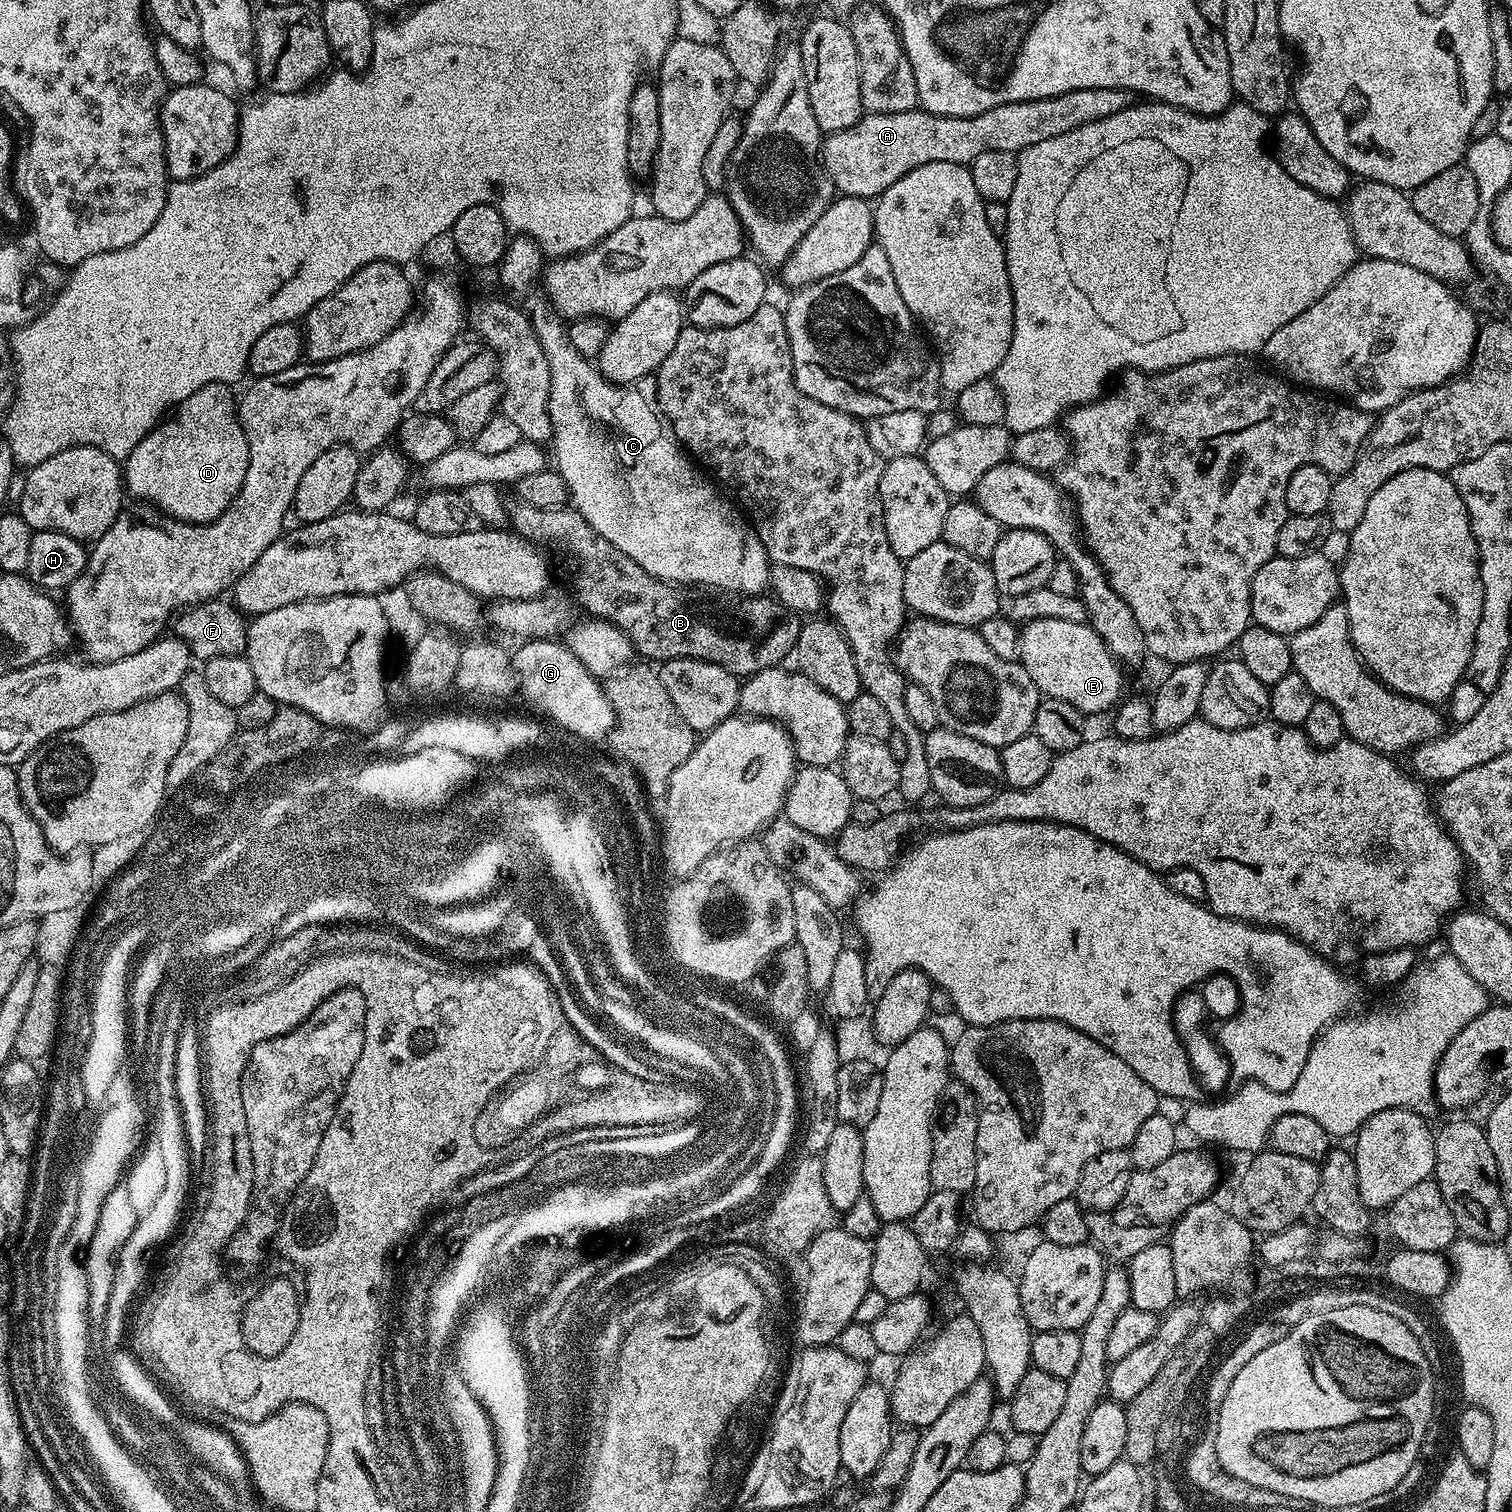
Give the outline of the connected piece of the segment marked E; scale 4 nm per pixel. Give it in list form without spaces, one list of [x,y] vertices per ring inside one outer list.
[[[1038,618],[1034,622],[1020,628],[1020,659],[1030,678],[1040,687],[1045,697],[1070,702],[1082,713],[1108,712],[1121,703],[1124,692],[1124,676],[1121,665],[1102,642],[1099,634],[1092,629],[1092,625],[1085,622],[1062,622],[1062,618]]]

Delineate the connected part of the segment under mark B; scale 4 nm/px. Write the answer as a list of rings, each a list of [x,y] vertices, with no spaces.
[[[512,498],[507,501],[506,507],[508,509],[507,523],[510,525],[511,531],[515,532],[517,536],[521,536],[524,540],[530,540],[535,544],[541,546],[549,546],[553,544],[556,548],[561,548],[564,552],[572,552],[572,556],[576,559],[576,600],[585,608],[585,613],[591,617],[599,618],[614,625],[615,628],[621,628],[628,640],[631,642],[633,649],[637,653],[640,652],[648,660],[656,660],[655,662],[663,662],[666,660],[673,660],[674,658],[694,658],[702,662],[714,662],[718,666],[722,666],[726,670],[730,670],[735,676],[747,678],[752,676],[755,672],[761,672],[773,666],[780,666],[785,663],[784,659],[789,659],[790,653],[796,647],[796,639],[800,633],[801,621],[797,619],[793,613],[788,609],[783,608],[781,604],[777,604],[775,599],[769,598],[767,595],[761,594],[758,596],[740,596],[733,598],[728,594],[708,594],[708,597],[703,600],[699,596],[697,589],[692,586],[681,586],[678,584],[668,584],[664,580],[654,578],[650,574],[646,574],[646,570],[642,570],[642,566],[638,566],[638,562],[634,562],[634,558],[630,558],[626,554],[622,554],[622,550],[618,550],[610,542],[606,542],[606,538],[599,536],[597,532],[591,528],[586,522],[586,518],[582,518],[582,514],[577,512],[571,506],[562,508],[539,508],[538,506],[530,506],[525,500],[519,498]]]

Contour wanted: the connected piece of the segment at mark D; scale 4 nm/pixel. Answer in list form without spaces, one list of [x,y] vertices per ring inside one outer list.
[[[227,384],[194,390],[134,446],[122,464],[122,483],[129,497],[137,496],[137,501],[191,524],[209,524],[230,507],[248,469],[248,439],[232,391]]]

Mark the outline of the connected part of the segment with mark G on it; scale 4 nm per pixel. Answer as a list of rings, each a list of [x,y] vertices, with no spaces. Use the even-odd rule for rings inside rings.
[[[525,639],[524,644],[517,652],[511,653],[512,671],[518,674],[518,692],[522,697],[525,696],[534,707],[537,708],[541,717],[547,718],[555,727],[563,730],[569,737],[577,740],[600,740],[607,741],[612,732],[612,727],[616,724],[616,715],[608,701],[608,695],[605,694],[601,681],[586,670],[578,658],[563,643],[555,644],[555,639],[529,640]]]

